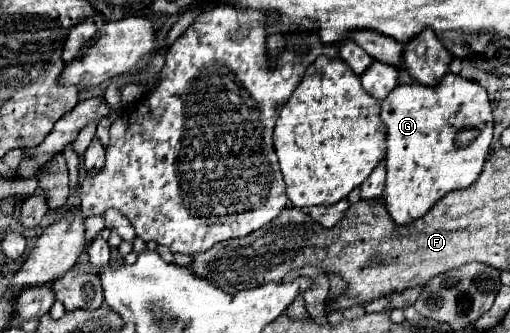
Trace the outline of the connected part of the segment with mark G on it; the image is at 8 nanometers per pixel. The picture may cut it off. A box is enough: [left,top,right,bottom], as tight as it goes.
[381,72,493,224]

